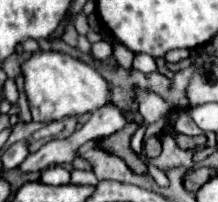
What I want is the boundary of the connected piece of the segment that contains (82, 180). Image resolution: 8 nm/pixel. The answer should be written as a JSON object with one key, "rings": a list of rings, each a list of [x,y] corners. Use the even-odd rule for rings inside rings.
{"rings":[[[74,170],[74,172],[72,172],[72,182],[74,182],[74,184],[90,184],[90,186],[96,186],[96,184],[98,184],[98,178],[96,178],[92,172]]]}

